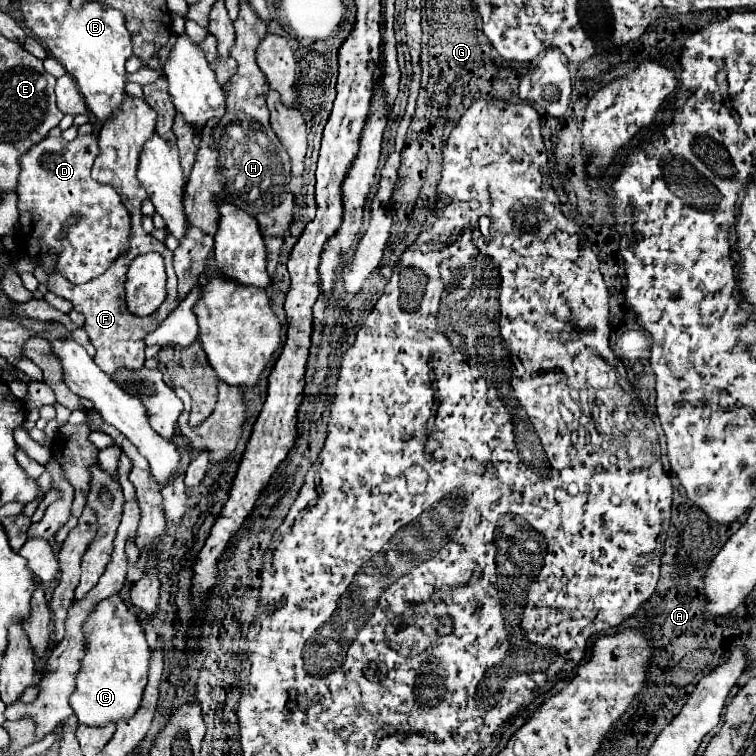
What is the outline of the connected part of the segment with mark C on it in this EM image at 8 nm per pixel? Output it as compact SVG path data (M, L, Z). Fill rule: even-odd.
M113 595L97 605L91 619L85 623L87 653L81 661L77 687L69 697L69 705L81 725L103 727L121 719L131 719L141 705L141 695L147 685L147 669L151 649L135 613L127 609L119 595Z

